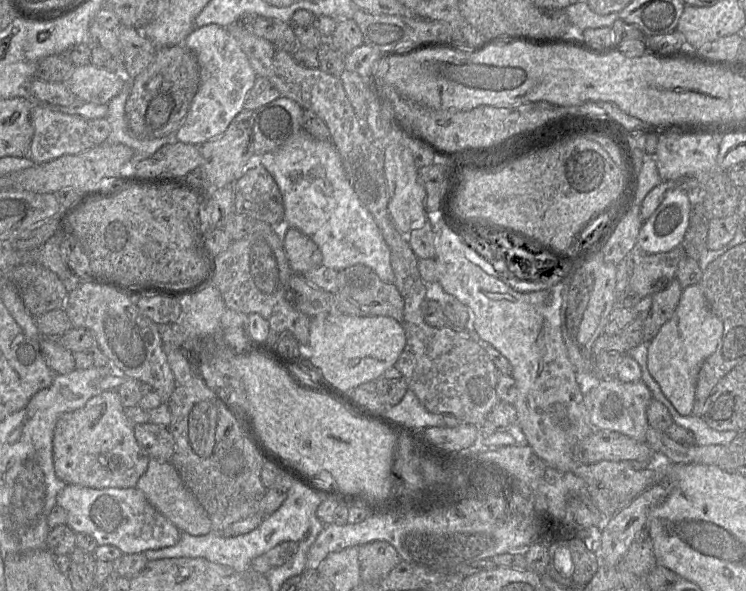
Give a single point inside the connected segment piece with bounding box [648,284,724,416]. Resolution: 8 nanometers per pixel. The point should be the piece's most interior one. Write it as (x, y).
(675, 356)

